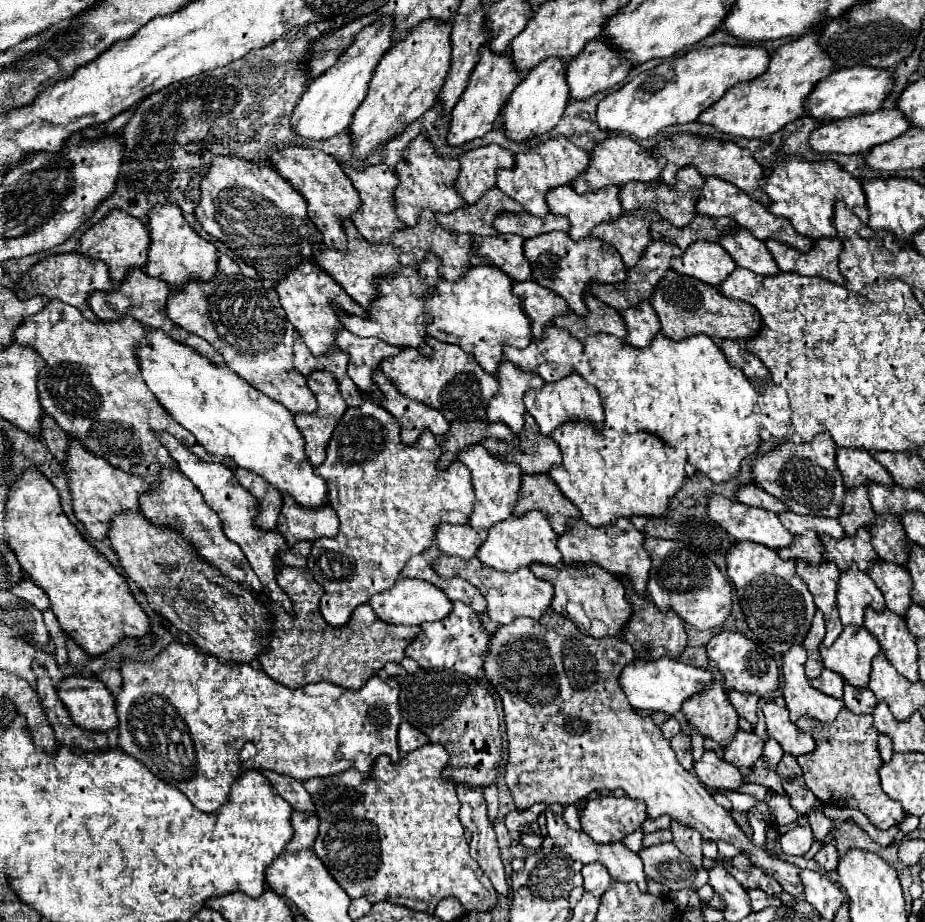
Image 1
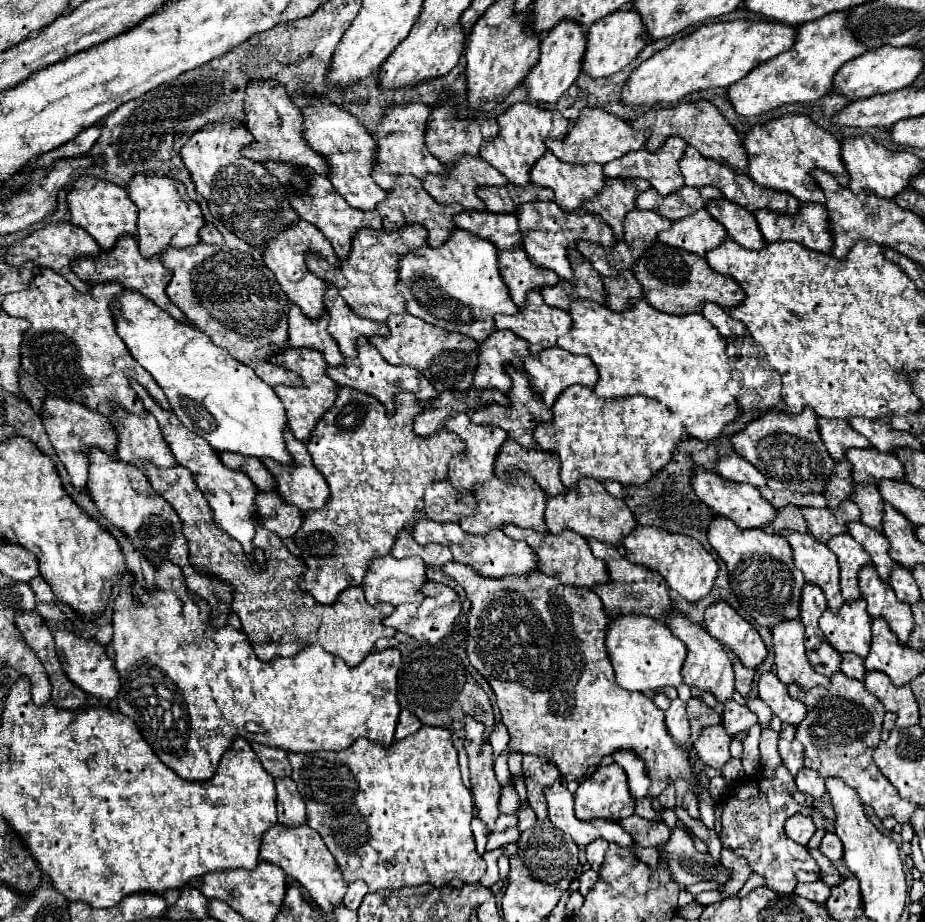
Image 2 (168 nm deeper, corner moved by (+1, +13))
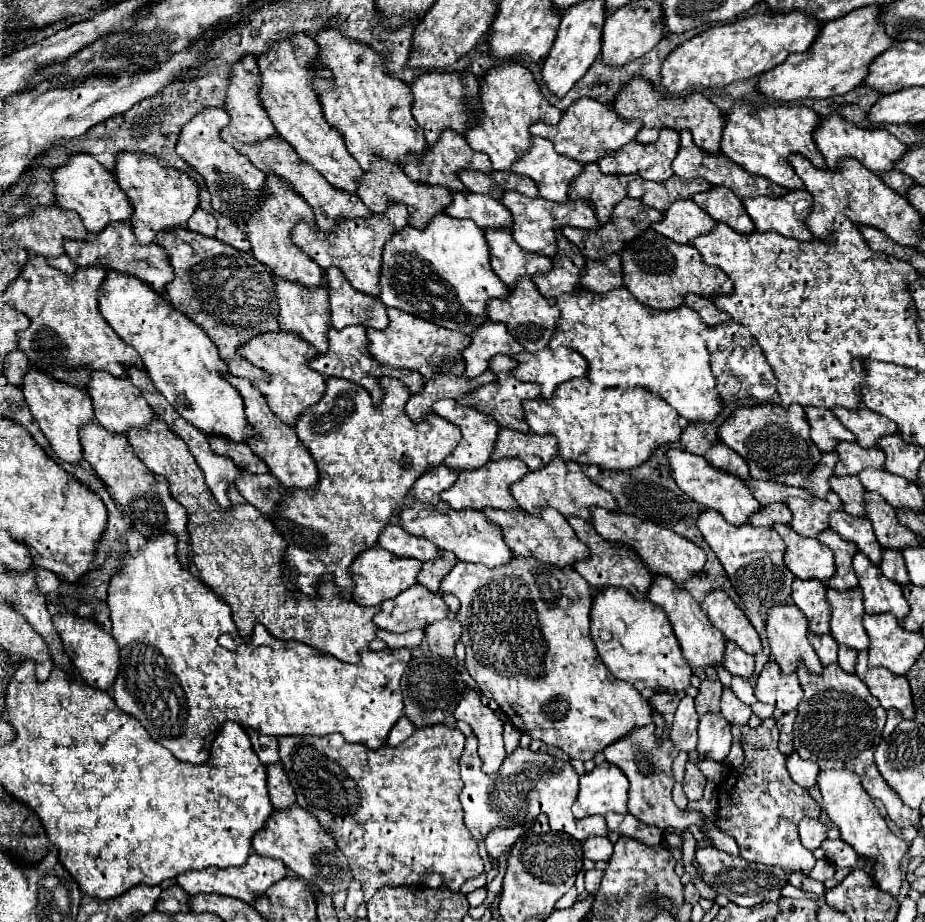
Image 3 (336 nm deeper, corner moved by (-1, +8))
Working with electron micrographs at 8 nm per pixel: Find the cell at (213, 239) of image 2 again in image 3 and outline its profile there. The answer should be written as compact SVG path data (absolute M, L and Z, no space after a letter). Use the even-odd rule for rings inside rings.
M197 208L193 212L193 216L187 220L187 228L193 230L193 232L199 232L203 236L213 236L215 230L217 230L217 220L211 212L207 212L203 208Z

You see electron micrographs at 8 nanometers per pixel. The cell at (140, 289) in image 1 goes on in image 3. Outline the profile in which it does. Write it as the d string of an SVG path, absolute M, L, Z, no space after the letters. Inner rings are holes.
M111 222L105 230L99 234L87 236L87 240L69 240L65 238L65 252L73 258L77 266L91 266L91 264L101 264L105 268L113 268L125 274L133 274L147 282L155 292L163 294L165 284L173 280L173 270L167 260L167 252L157 246L155 242L141 246L127 222Z

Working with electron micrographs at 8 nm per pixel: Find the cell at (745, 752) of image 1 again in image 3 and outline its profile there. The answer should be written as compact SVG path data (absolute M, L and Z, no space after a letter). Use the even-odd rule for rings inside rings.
M723 688L723 696L721 696L721 716L731 722L731 724L747 724L751 718L751 708L743 702L739 702L739 698L735 696L735 692L731 688Z

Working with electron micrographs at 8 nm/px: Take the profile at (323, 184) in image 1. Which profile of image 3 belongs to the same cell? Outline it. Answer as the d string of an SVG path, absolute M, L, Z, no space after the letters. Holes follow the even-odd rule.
M247 54L239 62L231 66L229 72L229 86L227 86L227 98L225 98L225 110L231 116L231 122L221 130L221 138L225 138L227 144L235 146L241 142L259 142L269 136L277 136L275 126L271 124L269 116L265 114L265 108L259 102L259 74L257 74L257 60Z

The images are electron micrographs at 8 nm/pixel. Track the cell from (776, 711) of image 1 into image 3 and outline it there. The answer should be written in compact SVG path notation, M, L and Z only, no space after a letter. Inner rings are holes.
M767 662L761 674L757 676L755 696L761 702L773 704L781 712L795 710L803 698L797 674L783 674L777 662Z

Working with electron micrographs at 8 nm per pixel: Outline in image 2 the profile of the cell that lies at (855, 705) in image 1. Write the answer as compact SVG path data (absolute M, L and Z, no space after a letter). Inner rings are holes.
M847 653L843 655L843 661L841 661L841 671L851 677L851 679L857 679L857 681L865 681L865 669L863 669L863 659L855 657L853 653Z

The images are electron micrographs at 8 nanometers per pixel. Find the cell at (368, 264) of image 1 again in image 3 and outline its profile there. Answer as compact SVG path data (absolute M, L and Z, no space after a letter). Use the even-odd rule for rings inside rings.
M275 136L275 138L267 138L263 142L257 142L257 144L239 144L235 148L241 154L245 154L259 170L265 170L265 172L273 170L277 176L285 178L293 186L293 190L297 190L297 194L301 194L307 200L307 204L313 208L317 226L321 230L331 230L331 226L335 226L337 218L369 218L371 216L371 210L357 198L357 194L351 194L351 192L331 186L321 174L317 174L317 170L313 170L307 162L301 162L301 158L297 158L295 150L283 138Z

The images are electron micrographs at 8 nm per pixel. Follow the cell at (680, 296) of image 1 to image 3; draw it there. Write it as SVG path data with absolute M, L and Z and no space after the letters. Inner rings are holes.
M647 228L633 242L629 242L625 250L621 250L621 268L623 284L629 288L629 292L633 292L641 304L657 310L683 306L685 294L689 292L707 298L731 292L729 276L725 276L721 268L705 264L697 248L673 242L651 228Z

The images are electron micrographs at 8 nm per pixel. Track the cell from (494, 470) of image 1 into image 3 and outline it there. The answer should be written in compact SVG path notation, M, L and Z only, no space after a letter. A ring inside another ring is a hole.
M439 400L439 402L435 402L433 412L443 416L445 420L457 424L459 430L461 430L461 440L459 440L457 448L453 448L449 452L449 456L445 458L445 466L449 466L453 470L465 470L465 468L479 468L485 462L489 462L489 456L491 456L495 440L497 440L497 430L499 430L499 426L497 426L497 422L493 422L493 418L481 414L479 410L461 406L455 400Z

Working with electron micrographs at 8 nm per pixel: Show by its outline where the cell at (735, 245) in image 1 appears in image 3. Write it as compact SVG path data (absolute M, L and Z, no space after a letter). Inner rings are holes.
M711 186L707 192L693 194L695 204L699 204L713 220L729 224L737 232L753 232L755 226L743 208L743 202L725 186Z

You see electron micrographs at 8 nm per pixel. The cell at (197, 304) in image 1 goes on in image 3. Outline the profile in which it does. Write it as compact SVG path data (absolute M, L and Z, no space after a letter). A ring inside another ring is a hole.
M181 226L157 234L155 240L167 250L175 272L173 282L165 286L165 298L207 332L233 376L249 380L263 378L265 374L261 370L237 354L237 346L255 334L279 328L277 298L273 294L273 280L267 266L255 258L225 258L223 250L231 248L223 242Z

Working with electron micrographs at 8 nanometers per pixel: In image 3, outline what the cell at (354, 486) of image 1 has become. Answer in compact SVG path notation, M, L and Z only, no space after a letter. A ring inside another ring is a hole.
M383 376L379 384L383 386L385 396L383 402L375 406L365 388L343 378L327 378L327 390L323 398L297 418L295 432L299 436L299 442L315 458L319 480L313 488L307 490L281 488L281 506L273 514L275 518L271 518L271 522L287 542L287 550L283 552L283 566L291 572L293 584L307 596L315 594L322 580L321 574L325 572L334 575L335 584L342 590L353 590L355 584L349 572L351 562L357 558L357 554L375 546L393 512L403 506L403 498L411 490L415 478L419 478L419 474L423 474L429 466L443 464L445 456L457 446L461 438L459 428L445 418L439 418L437 414L427 414L423 422L415 424L405 414L409 388L401 380Z

